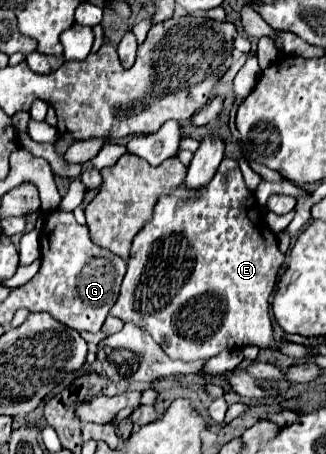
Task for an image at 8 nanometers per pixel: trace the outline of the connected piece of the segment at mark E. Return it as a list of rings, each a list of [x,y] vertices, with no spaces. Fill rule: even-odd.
[[[223,158],[211,182],[199,190],[187,190],[185,184],[159,196],[151,220],[133,238],[127,274],[111,316],[147,330],[169,358],[203,360],[221,350],[233,350],[235,344],[255,344],[267,348],[273,344],[273,326],[269,318],[269,296],[277,282],[277,272],[285,256],[277,246],[277,236],[267,228],[253,192],[245,186],[241,170],[233,158]],[[183,326],[195,326],[191,336],[183,336]]]

